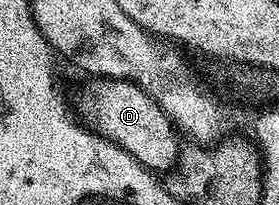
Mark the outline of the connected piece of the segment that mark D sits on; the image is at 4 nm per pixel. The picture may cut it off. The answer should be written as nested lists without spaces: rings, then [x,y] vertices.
[[[102,77],[89,82],[88,90],[80,101],[80,109],[78,105],[79,116],[95,132],[101,133],[115,145],[121,145],[131,157],[138,159],[138,163],[142,163],[153,173],[167,174],[175,166],[182,147],[180,143],[176,143],[178,130],[164,114],[162,107],[158,107],[154,98],[146,95],[134,81]]]

